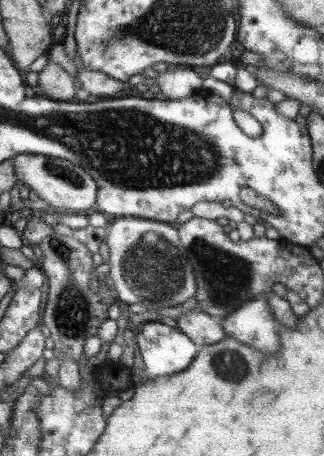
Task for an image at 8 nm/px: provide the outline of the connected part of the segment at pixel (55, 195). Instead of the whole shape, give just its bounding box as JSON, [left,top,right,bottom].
[13,154,96,212]

